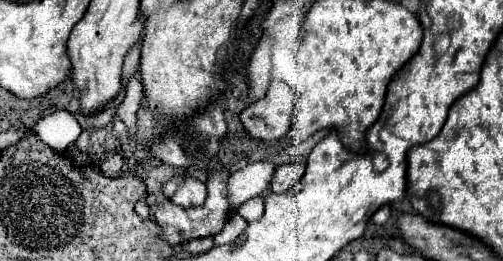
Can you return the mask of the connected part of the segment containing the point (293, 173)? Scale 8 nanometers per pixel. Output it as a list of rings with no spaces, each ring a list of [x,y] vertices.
[[[282,164],[274,172],[270,190],[278,192],[278,194],[288,192],[288,190],[292,190],[296,186],[296,182],[302,178],[302,174],[304,174],[304,168],[300,164]]]

